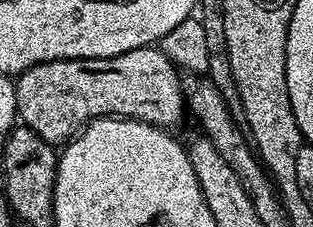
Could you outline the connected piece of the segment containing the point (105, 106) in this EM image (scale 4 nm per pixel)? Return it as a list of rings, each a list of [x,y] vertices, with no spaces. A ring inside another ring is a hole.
[[[159,47],[134,49],[116,57],[46,61],[18,74],[17,117],[48,143],[66,142],[92,121],[105,117],[169,127],[165,125],[175,125],[185,115],[185,89],[179,86],[178,76],[176,67]]]

